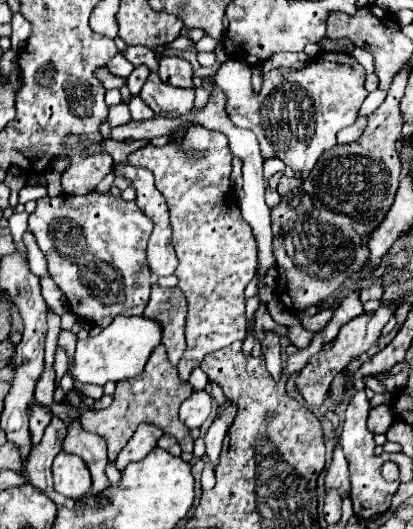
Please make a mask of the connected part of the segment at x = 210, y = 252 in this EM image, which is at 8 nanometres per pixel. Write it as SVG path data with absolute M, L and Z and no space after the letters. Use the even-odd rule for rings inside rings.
M190 128L188 134L184 136L182 144L166 144L166 146L146 146L128 156L128 162L134 166L146 166L154 172L156 176L156 188L162 192L166 198L166 204L170 208L170 224L172 224L172 246L178 256L178 268L176 268L176 278L178 278L178 288L182 290L186 304L188 304L188 316L186 316L186 352L182 360L178 362L176 370L182 382L188 382L190 372L200 366L206 354L230 346L236 340L246 338L246 314L244 314L244 290L246 284L254 278L256 274L256 264L258 264L258 246L256 238L252 234L250 224L240 214L238 208L238 198L230 186L230 162L232 162L232 152L228 148L226 136L220 132L210 132L208 128ZM188 152L194 152L190 158L186 156Z

